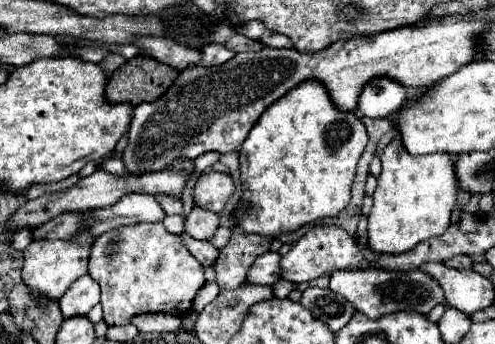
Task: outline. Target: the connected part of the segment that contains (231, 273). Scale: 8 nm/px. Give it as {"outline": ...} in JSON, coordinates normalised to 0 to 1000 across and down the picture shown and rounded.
{"outline":[[[475,660],[463,706],[442,724],[442,747],[430,765],[434,817],[442,840],[463,846],[491,828],[511,759],[543,730],[547,701],[552,689],[531,689],[515,677],[499,683],[483,660]]]}

